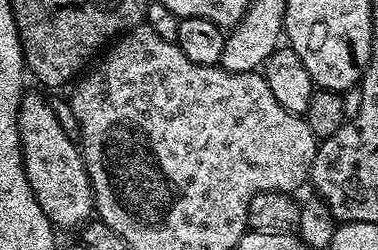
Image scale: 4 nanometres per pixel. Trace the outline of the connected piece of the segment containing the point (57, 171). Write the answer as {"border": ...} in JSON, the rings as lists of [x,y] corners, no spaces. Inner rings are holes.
{"border":[[[27,92],[20,102],[19,137],[24,171],[42,211],[57,228],[83,226],[95,212],[92,183],[84,165],[84,156],[77,142],[62,129],[52,104],[38,93]]]}

